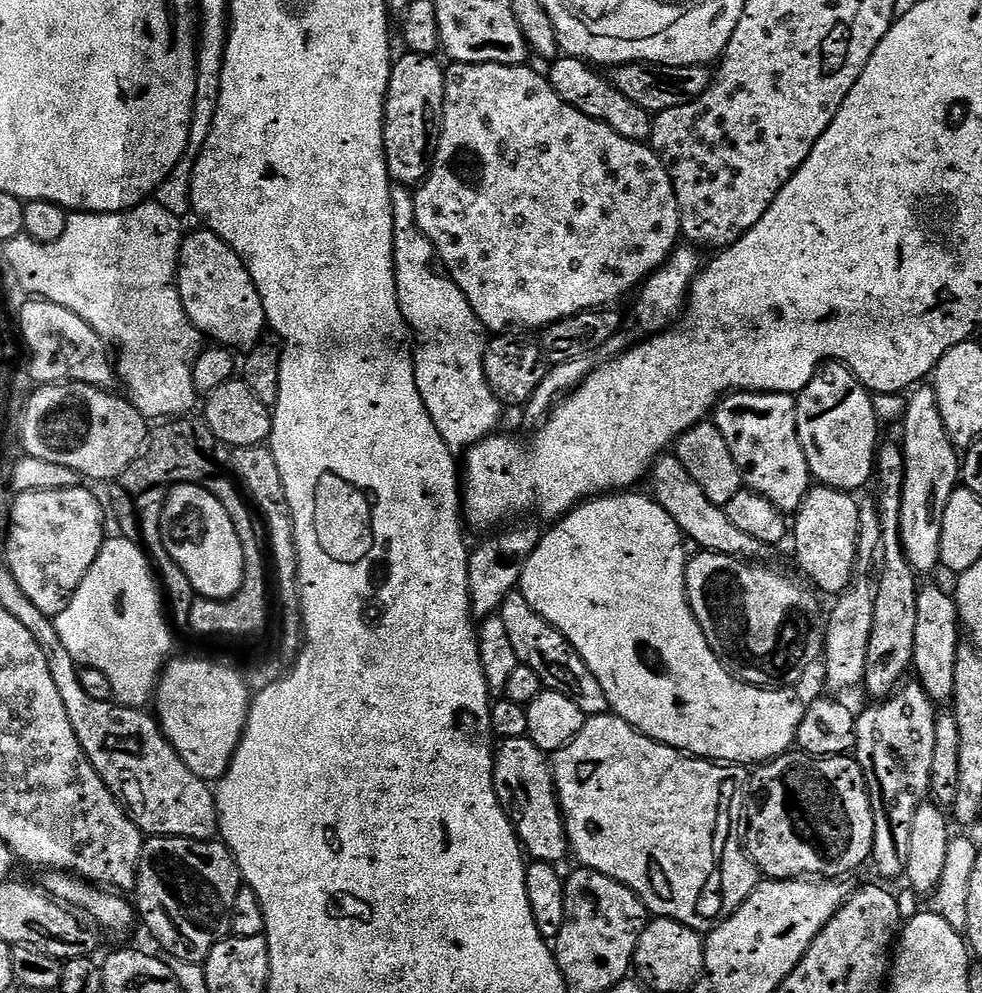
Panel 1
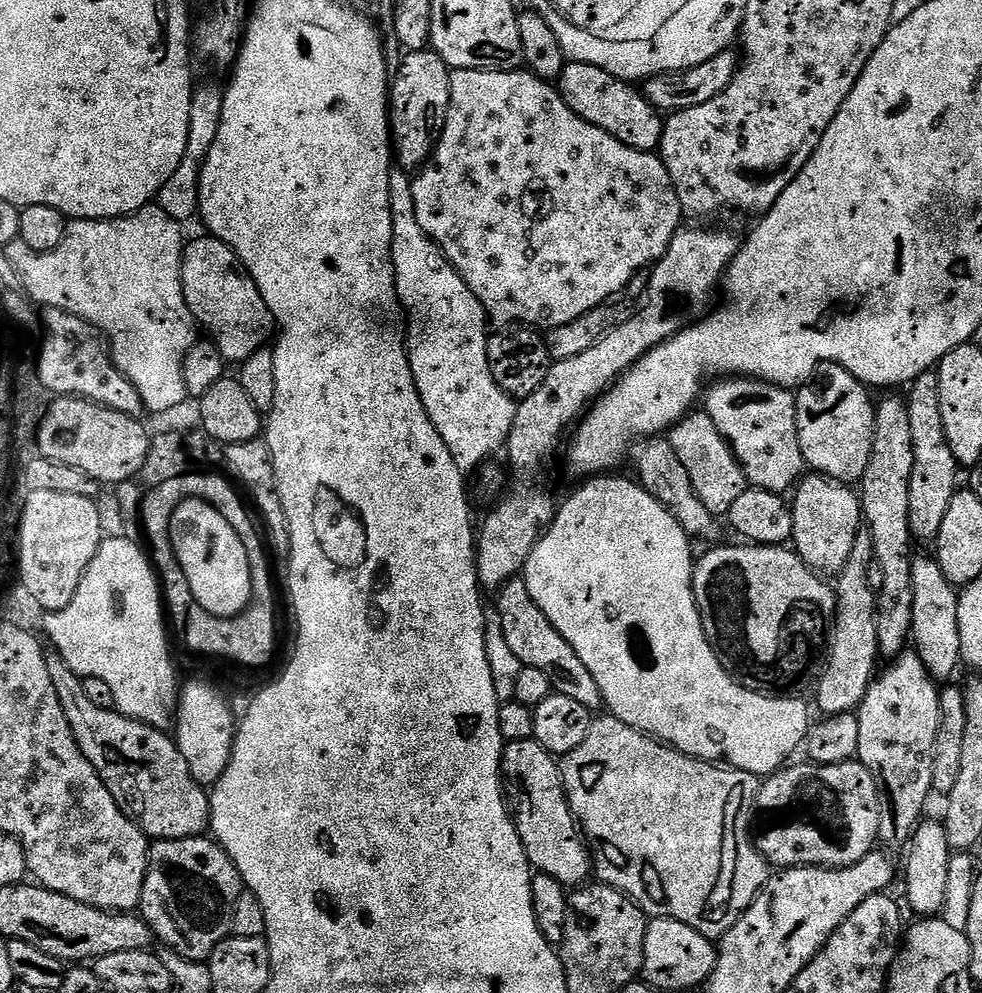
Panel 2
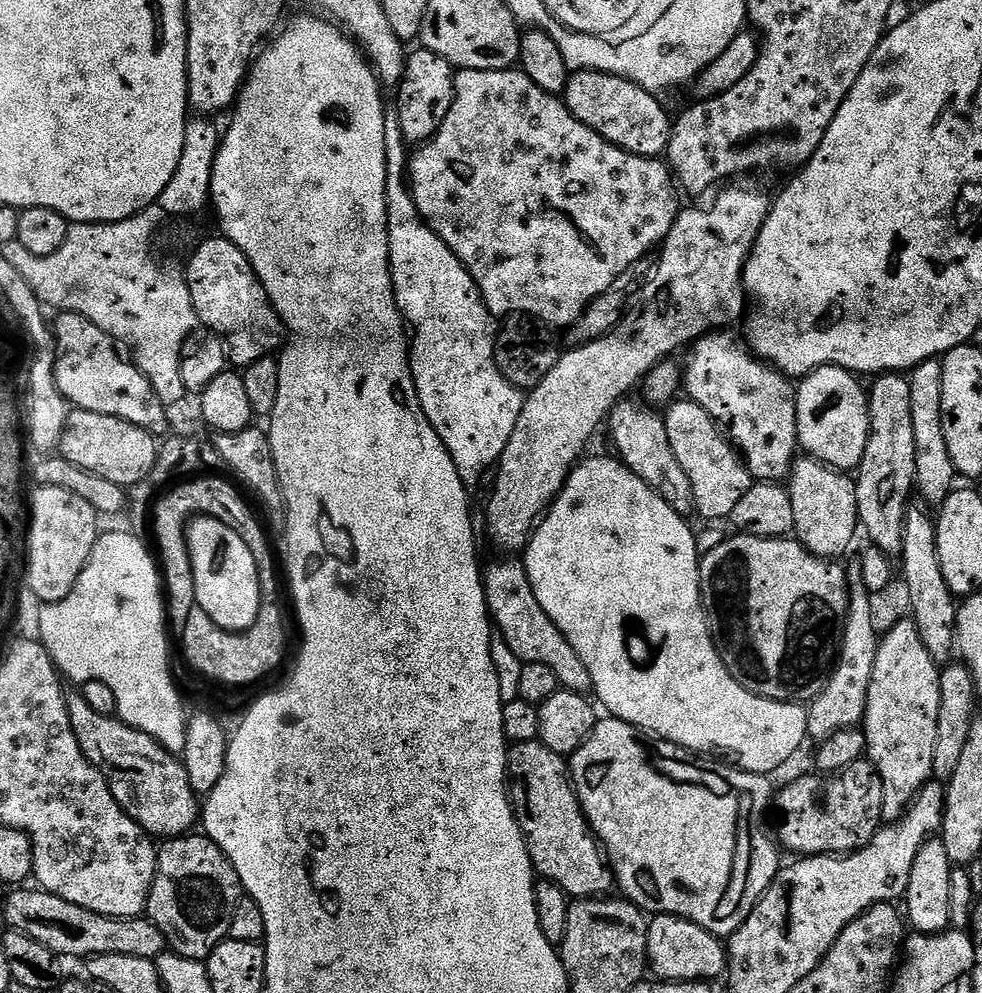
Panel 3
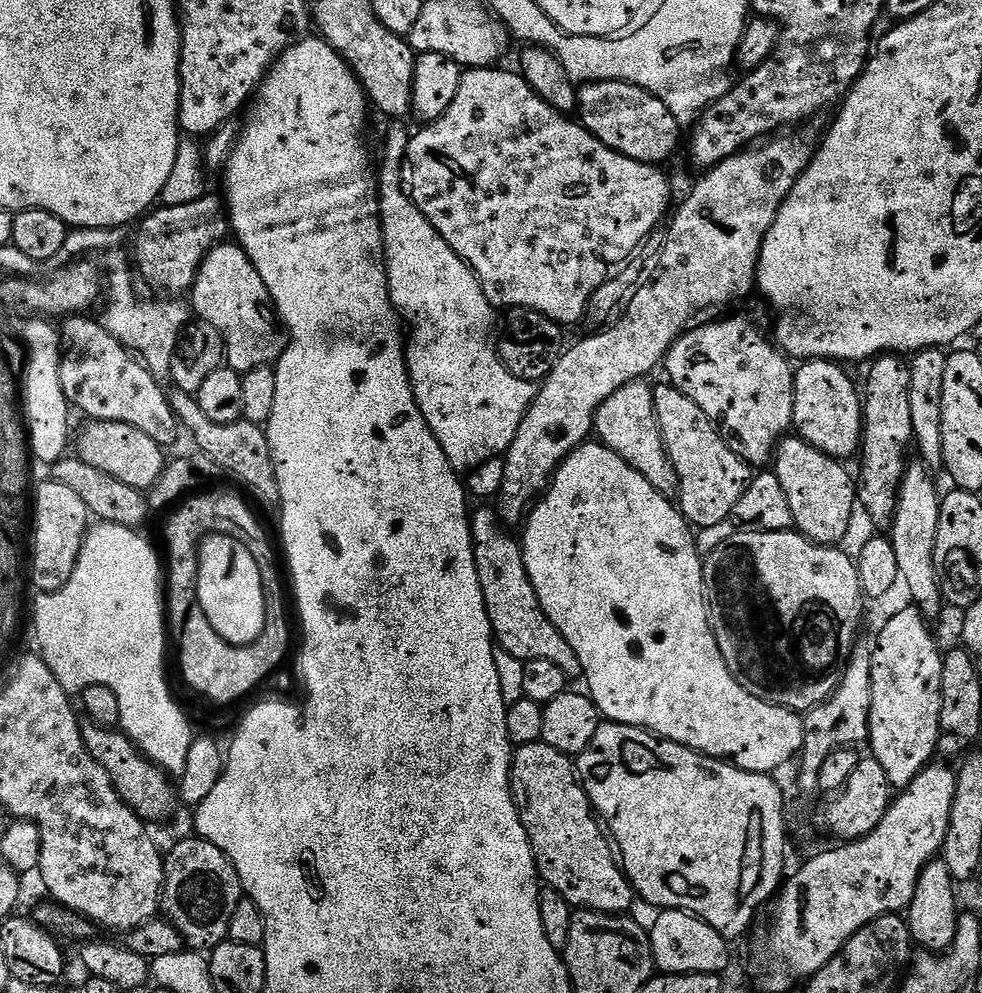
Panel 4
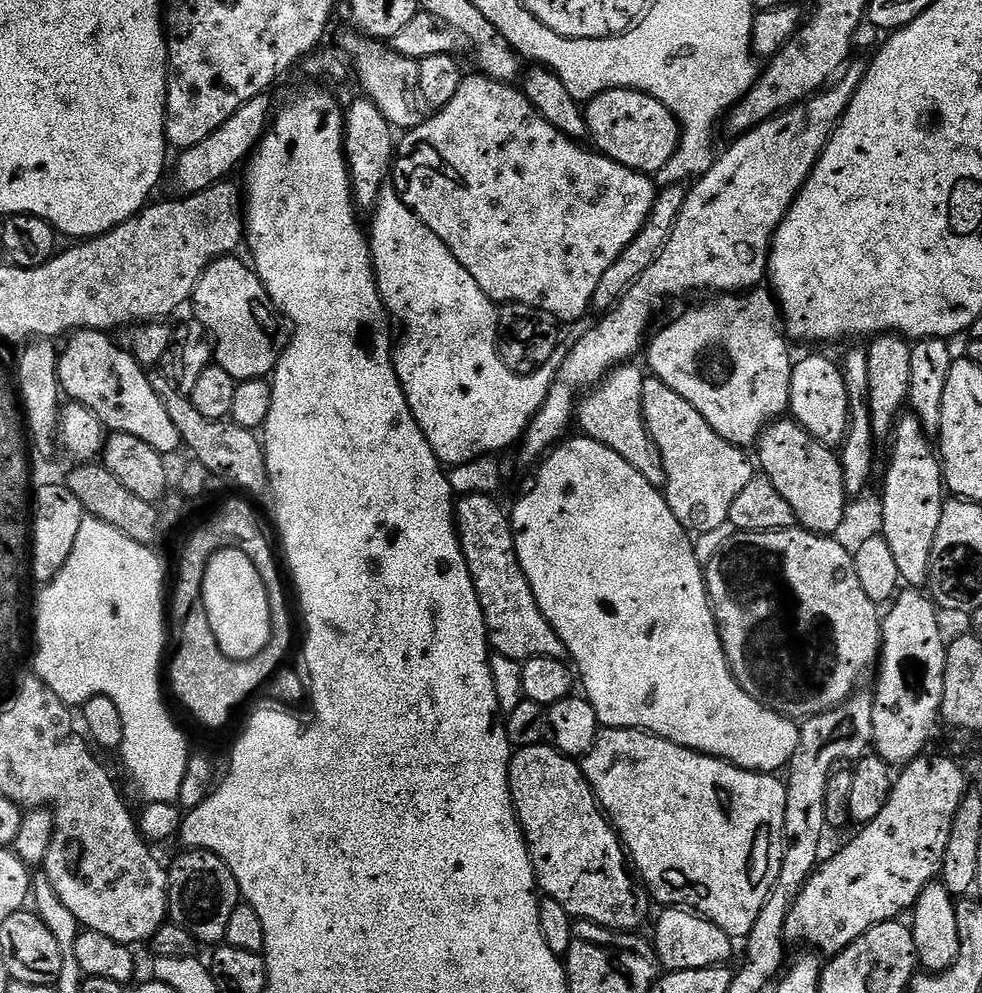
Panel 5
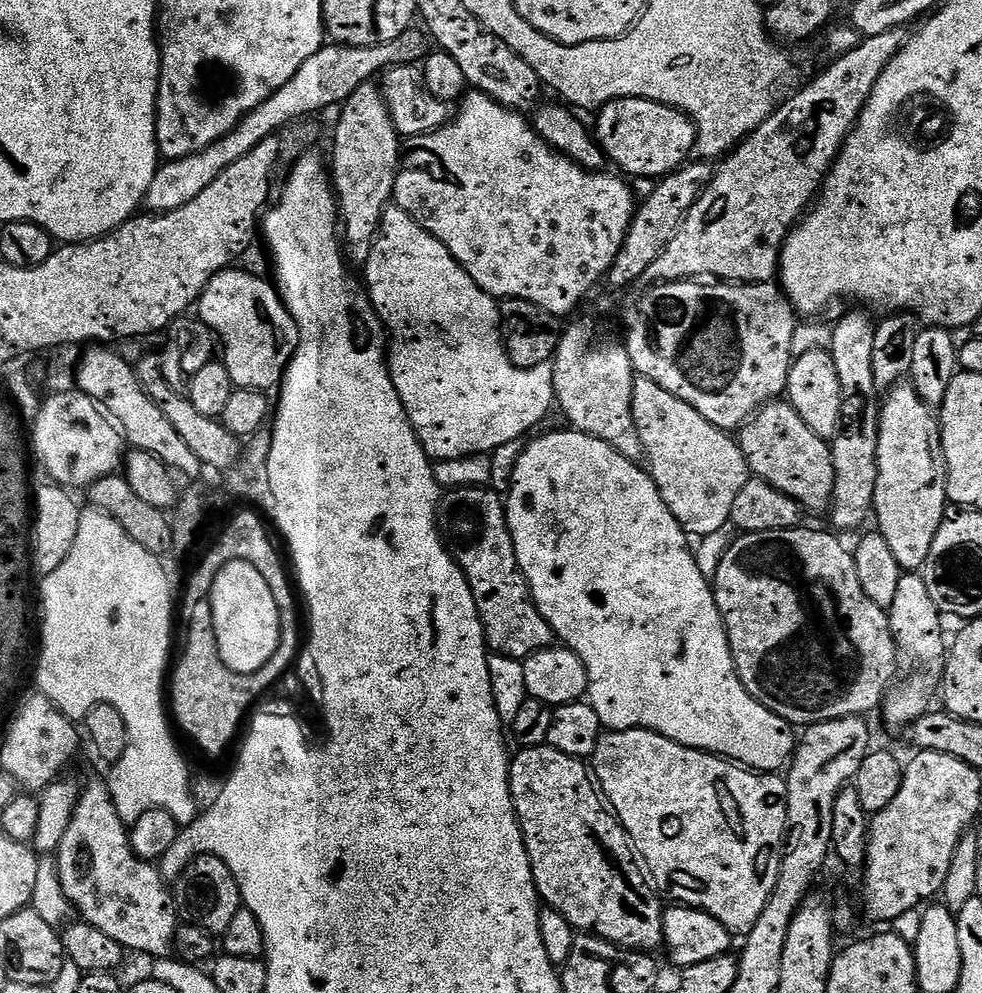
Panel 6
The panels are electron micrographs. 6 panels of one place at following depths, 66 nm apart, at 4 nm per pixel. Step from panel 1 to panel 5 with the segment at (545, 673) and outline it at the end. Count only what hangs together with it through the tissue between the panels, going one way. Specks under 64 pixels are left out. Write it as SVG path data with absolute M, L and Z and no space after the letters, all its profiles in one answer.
M470 494L459 497L454 504L462 554L482 606L489 645L499 655L521 662L534 656L564 660L568 656L566 646L550 622L546 622L534 598L534 590L518 562L516 536L512 532L509 513L498 501L496 496Z

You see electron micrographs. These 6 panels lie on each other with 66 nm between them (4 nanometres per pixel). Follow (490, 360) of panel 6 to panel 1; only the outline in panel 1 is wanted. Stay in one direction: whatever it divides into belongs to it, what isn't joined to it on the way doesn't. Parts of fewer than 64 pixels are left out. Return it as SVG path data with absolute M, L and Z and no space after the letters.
M405 185L392 186L392 213L396 289L402 314L414 340L416 336L412 365L418 394L422 394L422 402L446 446L453 450L467 450L499 429L496 427L502 413L501 402L490 390L484 373L486 332L466 294L462 294L451 276L432 269L434 249L430 238L426 238L418 226L416 202Z

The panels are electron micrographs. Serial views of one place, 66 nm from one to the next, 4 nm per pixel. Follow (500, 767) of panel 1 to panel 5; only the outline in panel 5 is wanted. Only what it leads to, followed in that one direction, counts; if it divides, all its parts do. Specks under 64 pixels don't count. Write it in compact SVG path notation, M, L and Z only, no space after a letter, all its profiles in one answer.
M551 743L535 744L513 751L508 762L508 785L512 791L516 819L524 832L524 841L528 844L528 853L536 871L539 891L561 904L573 921L613 928L616 932L640 930L648 916L648 890L630 867L626 849L602 811L596 793L584 776L583 767L573 757L563 756Z

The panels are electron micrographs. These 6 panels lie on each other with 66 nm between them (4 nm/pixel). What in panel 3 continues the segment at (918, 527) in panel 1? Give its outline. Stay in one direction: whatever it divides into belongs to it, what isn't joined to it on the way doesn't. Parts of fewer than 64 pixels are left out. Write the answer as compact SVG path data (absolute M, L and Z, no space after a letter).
M939 359L927 360L912 369L907 377L910 386L911 417L914 420L914 450L916 451L916 486L925 505L939 506L954 490L958 473L946 450L946 434L942 430L942 366Z

